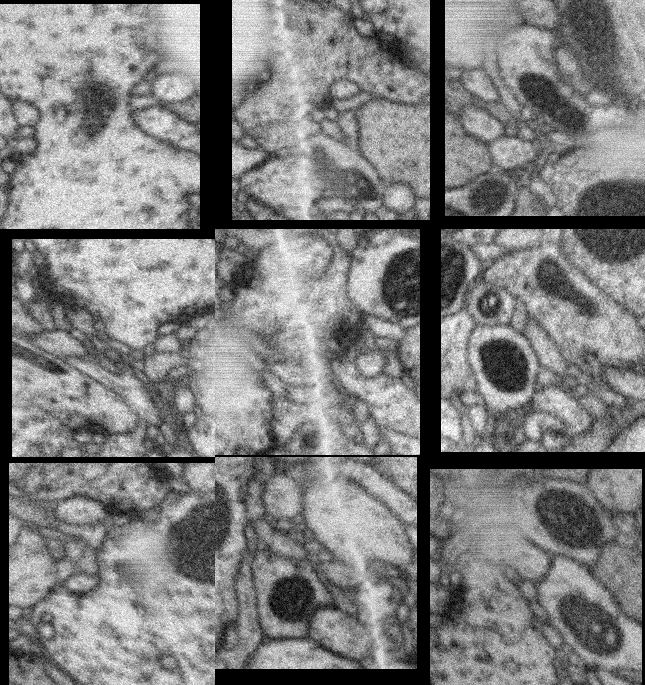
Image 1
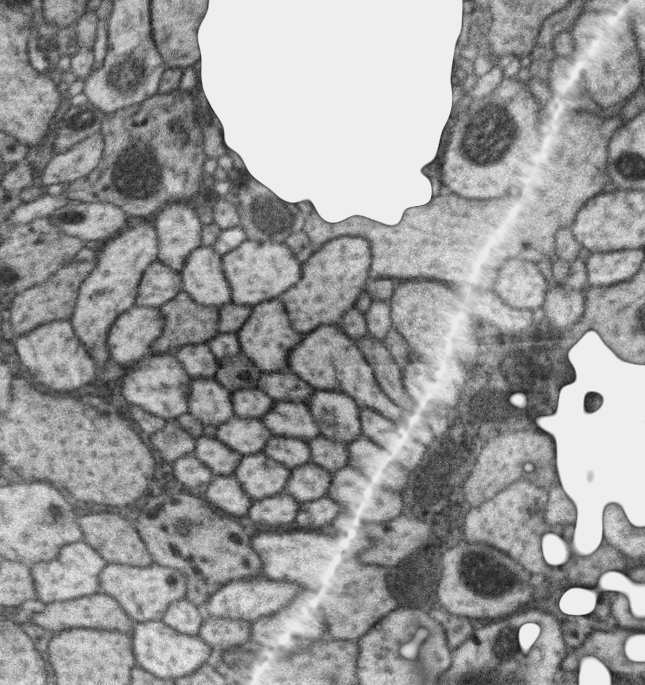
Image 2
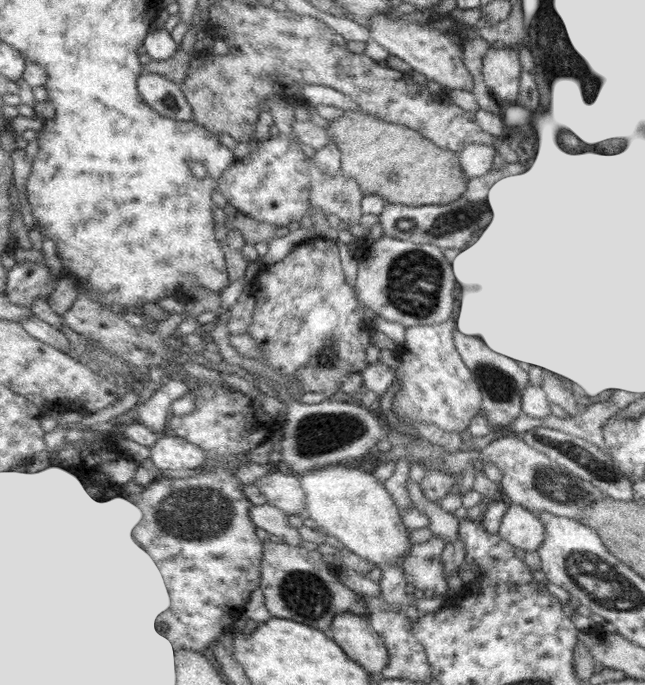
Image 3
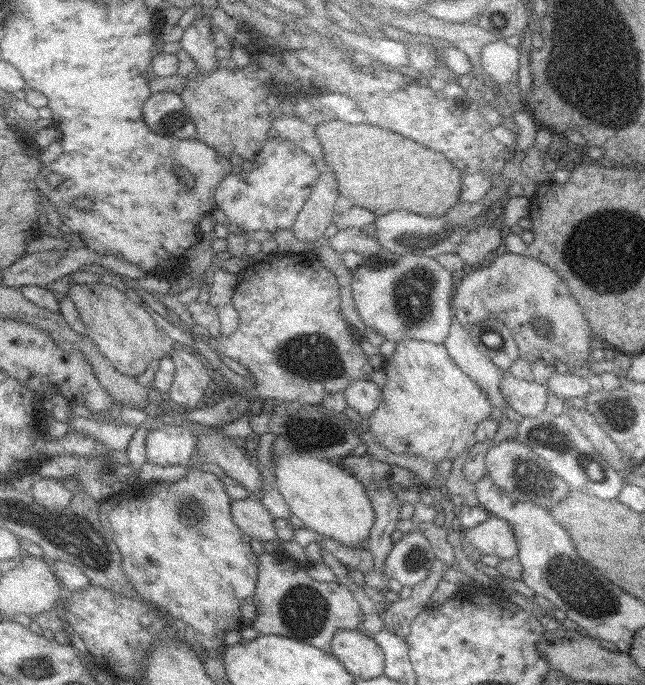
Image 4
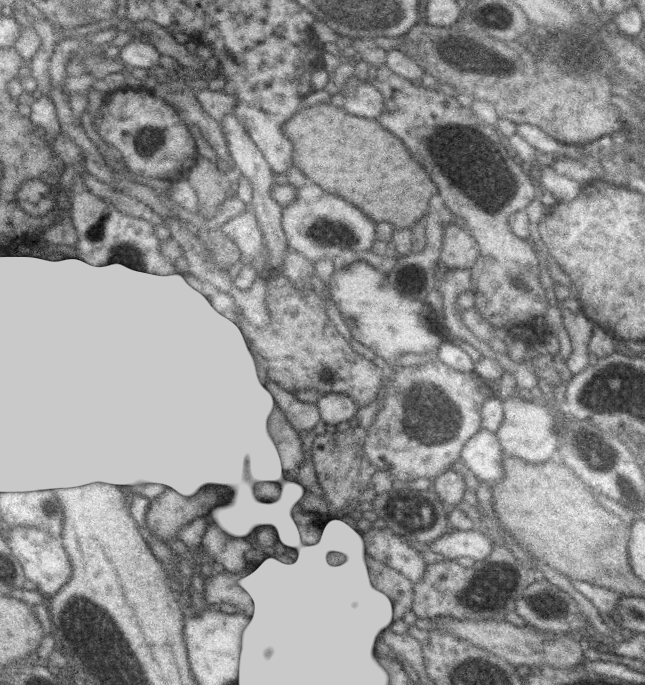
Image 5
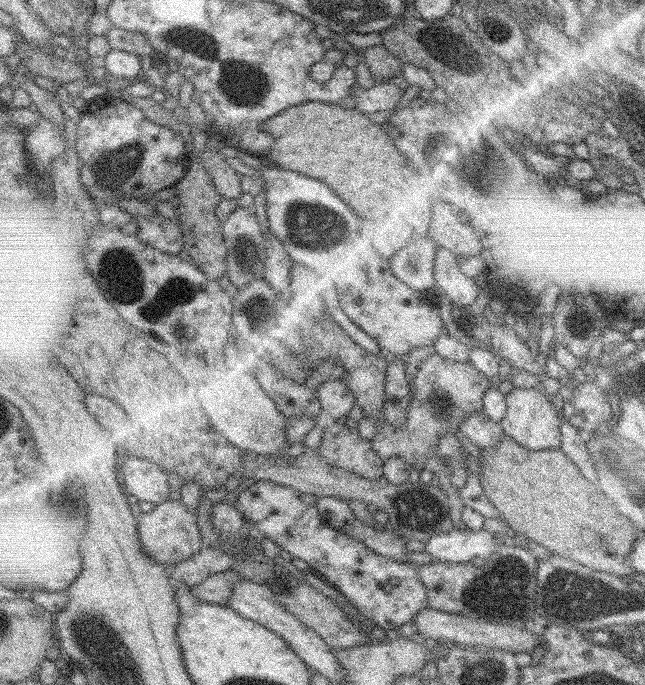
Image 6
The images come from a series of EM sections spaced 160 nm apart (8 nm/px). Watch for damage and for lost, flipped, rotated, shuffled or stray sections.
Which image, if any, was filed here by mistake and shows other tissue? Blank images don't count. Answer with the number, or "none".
2

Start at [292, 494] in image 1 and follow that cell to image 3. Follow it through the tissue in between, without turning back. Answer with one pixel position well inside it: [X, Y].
[281, 488]

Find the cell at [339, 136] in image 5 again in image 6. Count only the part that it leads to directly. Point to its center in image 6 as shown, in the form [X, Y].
[339, 145]

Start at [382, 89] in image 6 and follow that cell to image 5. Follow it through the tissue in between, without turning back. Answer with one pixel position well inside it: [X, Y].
[364, 101]

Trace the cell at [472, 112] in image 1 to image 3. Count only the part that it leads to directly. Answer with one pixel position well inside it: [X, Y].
[477, 159]

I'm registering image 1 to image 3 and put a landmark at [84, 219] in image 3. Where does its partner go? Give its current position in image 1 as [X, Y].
[90, 253]

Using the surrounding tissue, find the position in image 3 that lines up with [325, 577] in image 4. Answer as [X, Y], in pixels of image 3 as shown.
[333, 571]

